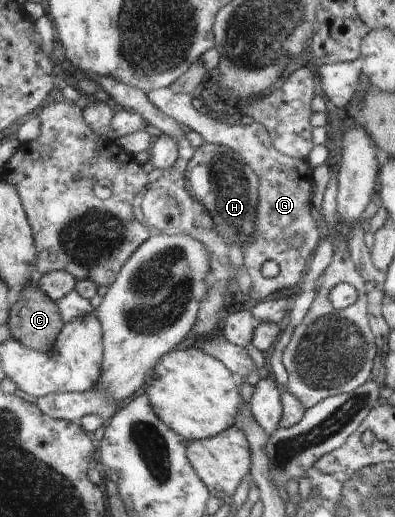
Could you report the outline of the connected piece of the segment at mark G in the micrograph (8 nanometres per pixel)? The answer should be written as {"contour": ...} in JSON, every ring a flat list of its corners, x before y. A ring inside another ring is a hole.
{"contour":[[164,87,147,95,150,98,150,102,154,102,154,106,158,106,164,114,168,114,171,118,174,118,181,125,186,124,192,128,195,132,198,132,206,140,207,143,215,143,218,145,226,146,236,150,241,157,246,160,246,163,256,172,258,179,260,180,259,200,258,202,258,220,256,220,256,230,254,230,254,236,250,238,250,244,244,248,244,265,247,274,253,281,253,286,249,292,249,296,258,302,264,302,270,294,276,294,280,290,286,288,292,288,296,286,300,280,304,280,309,263,313,255,320,244,320,228,312,216,312,208,314,208,314,186,313,175,315,169,307,159,291,158,289,155,283,154,274,147,273,139,270,137,270,132,266,130,266,126,262,122,252,122,249,126,243,126,237,121,230,120,225,117,220,111,209,112,208,114,203,110,197,110,192,106,192,96,188,94,182,94,178,96,178,92,172,90,171,87],[301,234,304,238,304,242,297,248,289,246,288,242,294,238,295,235],[274,261,279,266,279,274,274,278,264,278,262,276,262,264,264,262]]}

